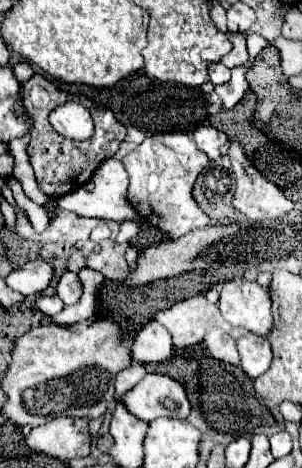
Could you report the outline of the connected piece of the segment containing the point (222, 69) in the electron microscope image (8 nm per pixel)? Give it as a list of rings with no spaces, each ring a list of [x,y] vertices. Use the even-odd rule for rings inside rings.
[[[211,63],[209,65],[209,77],[211,77],[213,85],[221,85],[221,83],[229,81],[231,71],[225,65],[221,65],[221,63]]]

